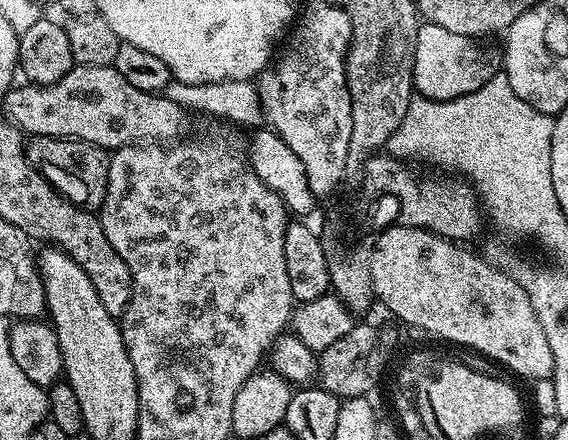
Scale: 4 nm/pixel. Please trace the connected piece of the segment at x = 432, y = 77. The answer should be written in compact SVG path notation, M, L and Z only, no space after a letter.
M421 23L418 43L415 45L414 76L415 91L424 98L456 99L458 96L476 92L498 72L499 53L483 47L477 39L447 31L438 25Z

